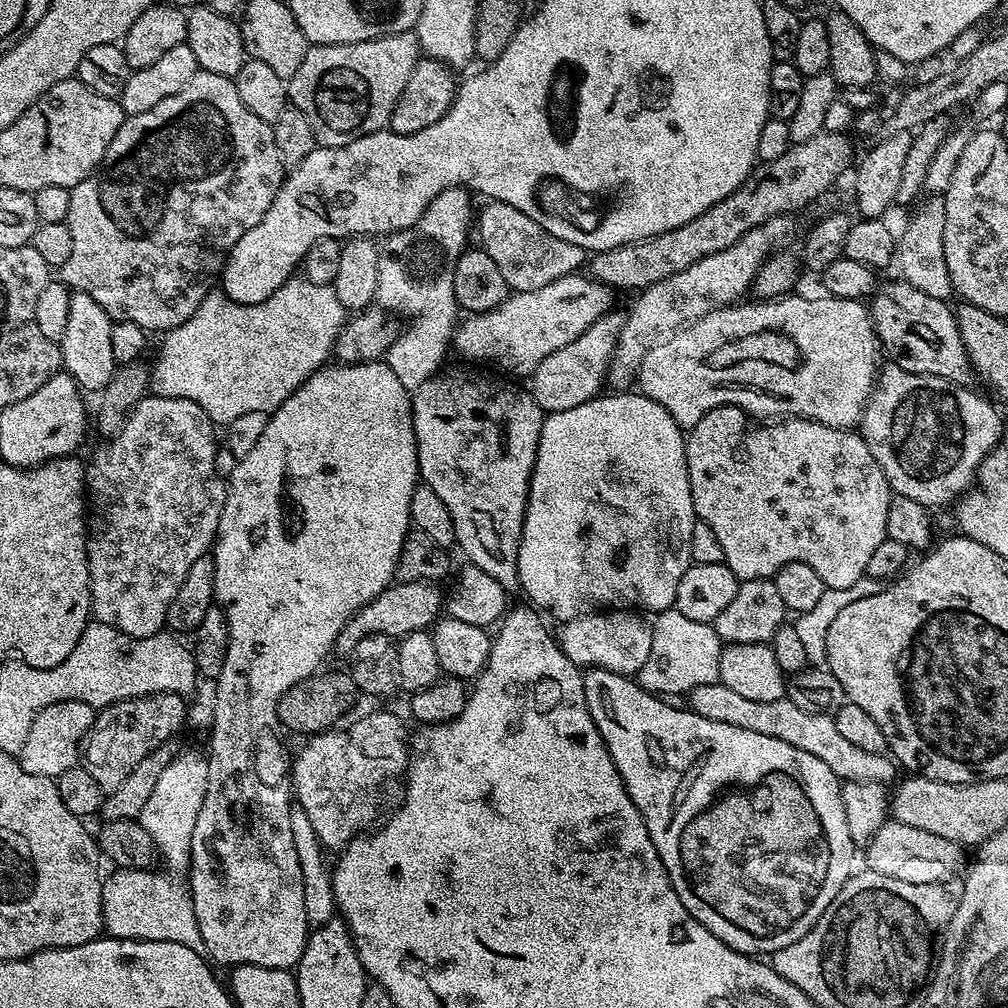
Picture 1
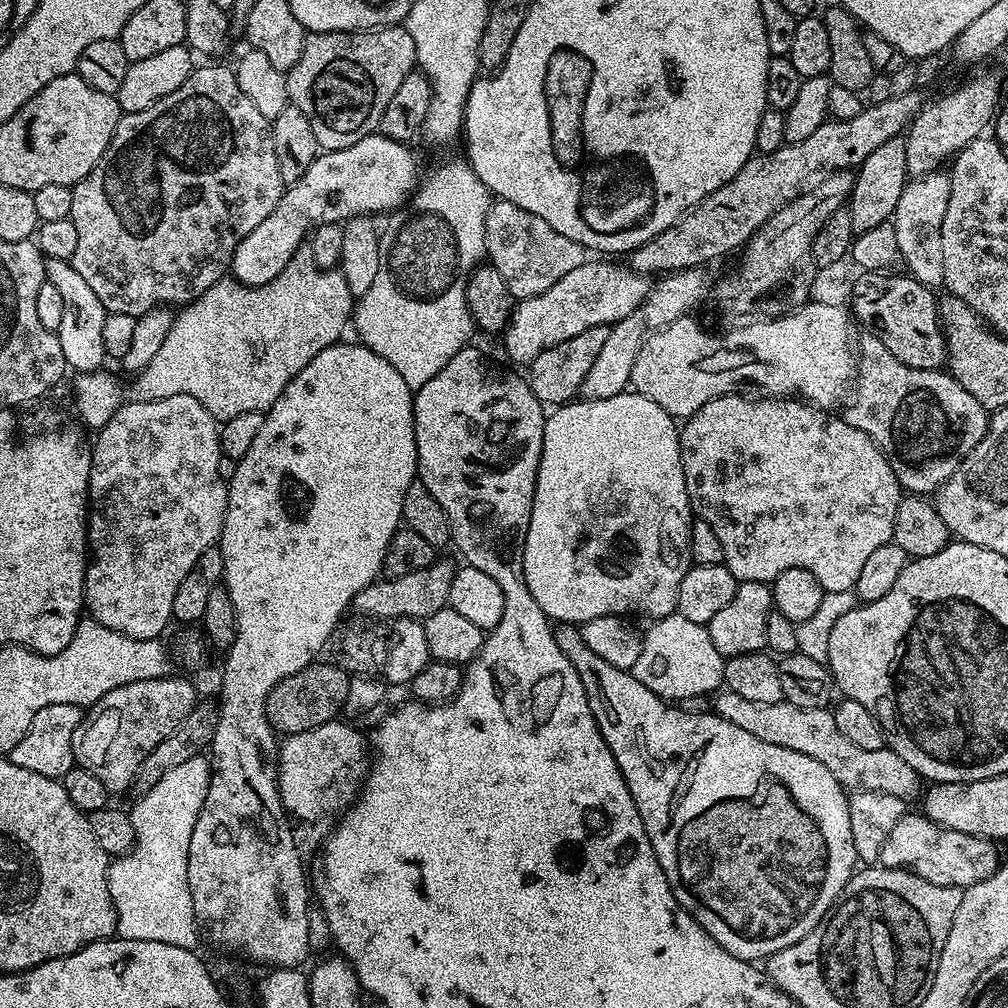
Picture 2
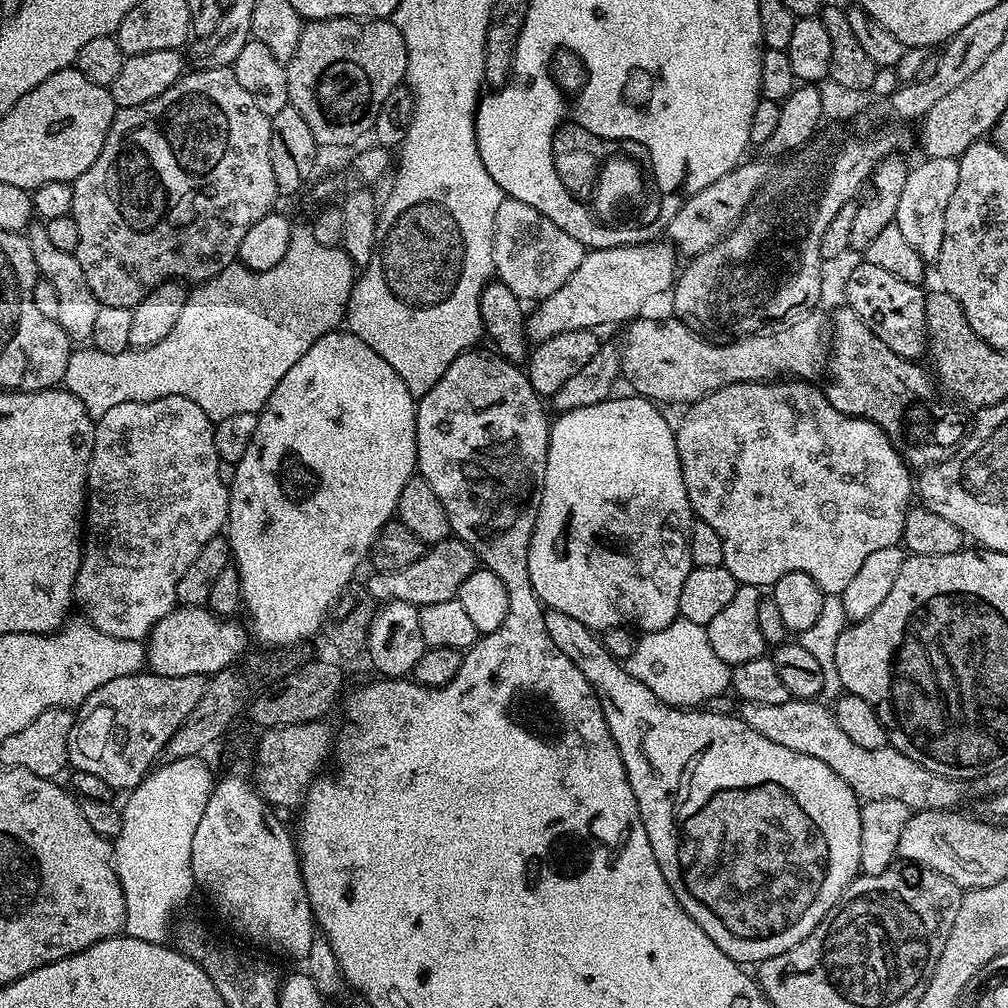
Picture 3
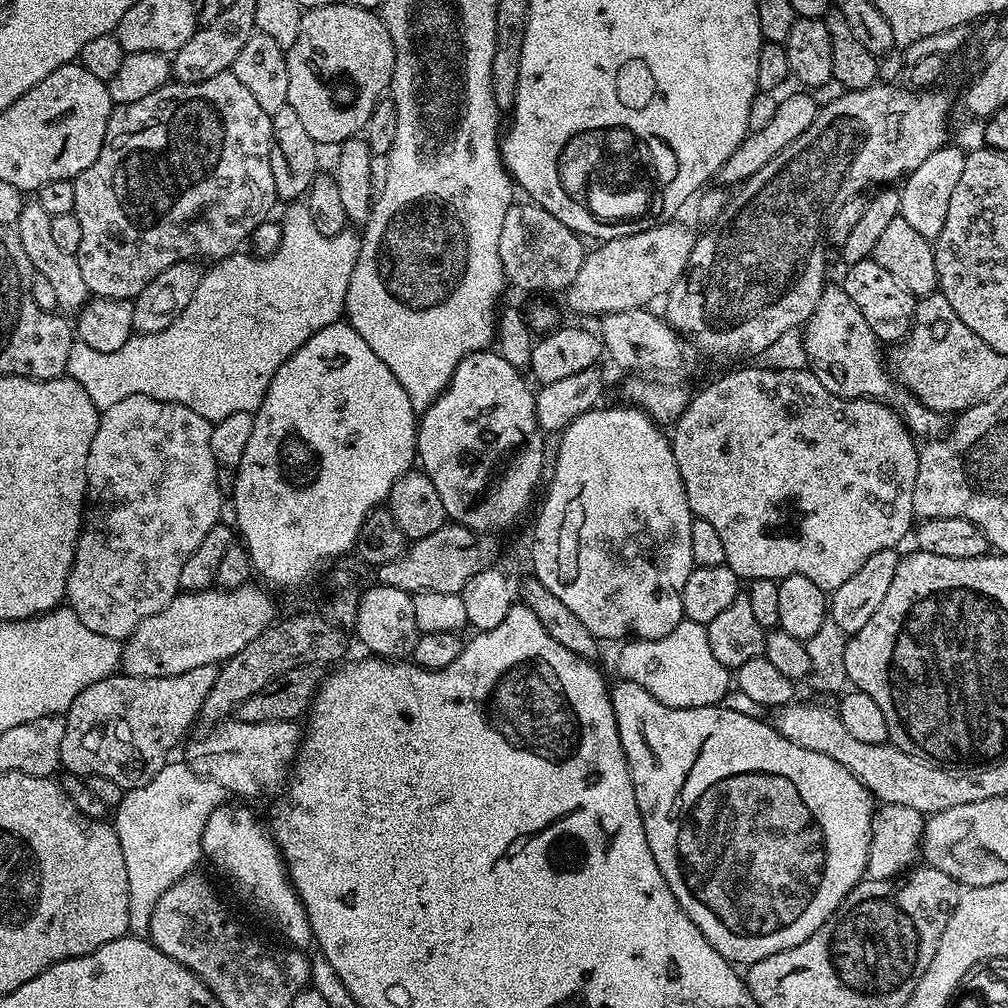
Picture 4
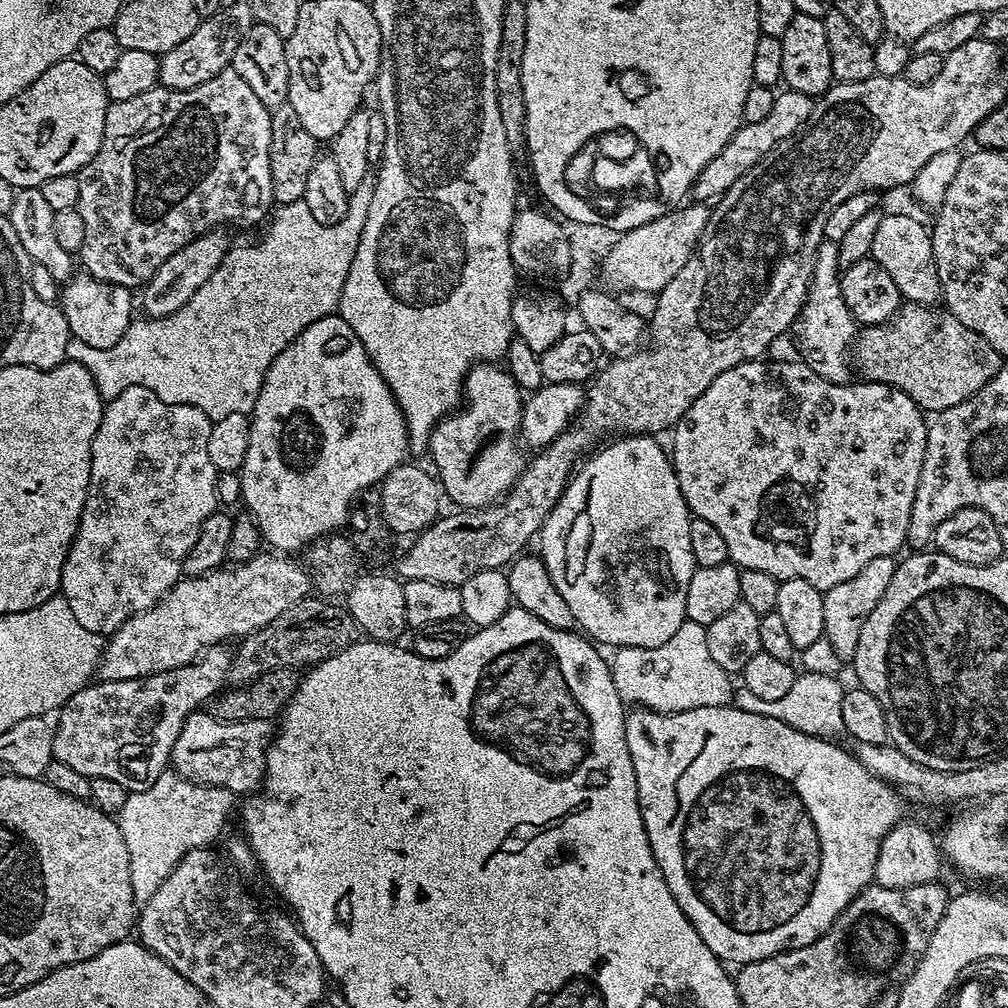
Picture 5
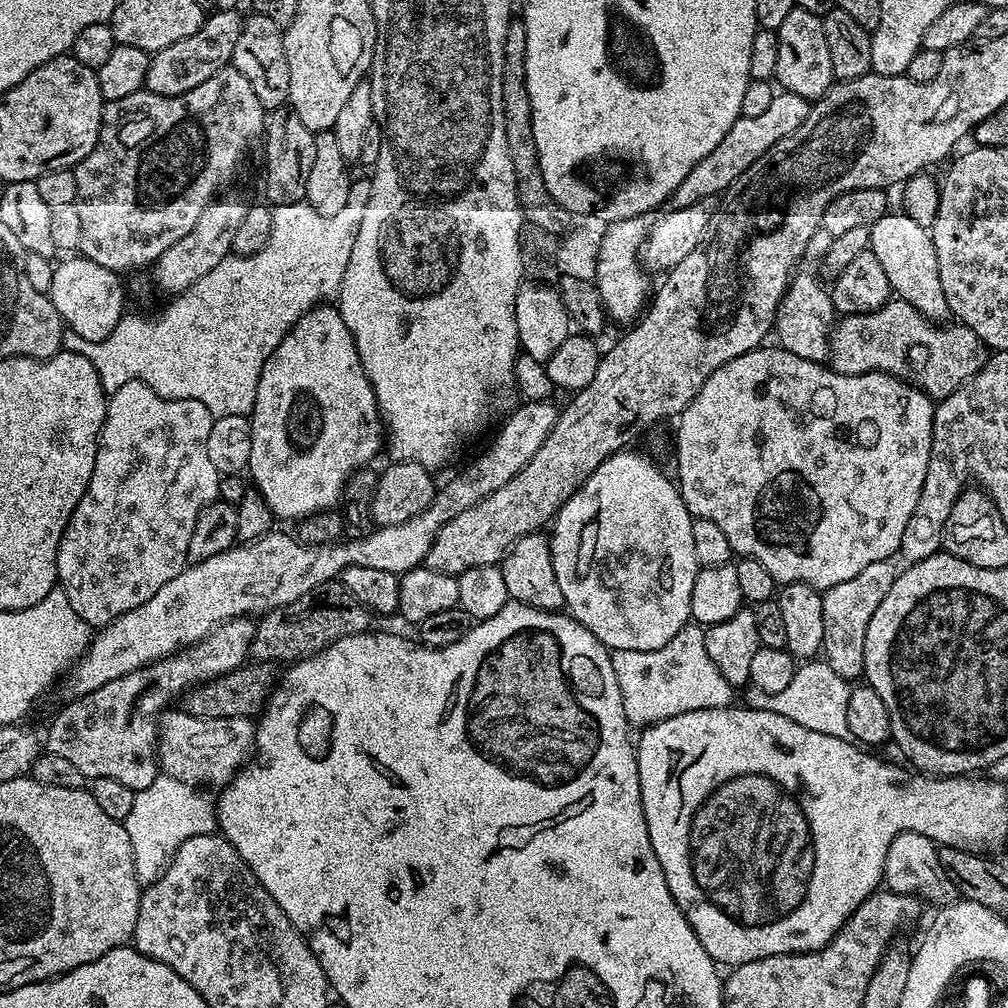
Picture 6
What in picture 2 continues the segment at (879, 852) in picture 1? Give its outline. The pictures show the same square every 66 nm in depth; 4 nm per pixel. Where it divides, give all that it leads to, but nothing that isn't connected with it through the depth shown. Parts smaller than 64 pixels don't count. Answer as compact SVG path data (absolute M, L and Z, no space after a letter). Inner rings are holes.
M905 814L881 846L879 863L886 868L906 868L935 884L950 884L963 890L990 878L1000 867L1002 857L996 848L993 841L943 828L923 814Z

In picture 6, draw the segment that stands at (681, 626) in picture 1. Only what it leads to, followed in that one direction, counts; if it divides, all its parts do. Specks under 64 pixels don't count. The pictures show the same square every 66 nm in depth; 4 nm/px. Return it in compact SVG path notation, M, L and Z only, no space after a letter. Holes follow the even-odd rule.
M689 622L658 650L612 652L616 676L620 672L620 664L624 664L624 680L628 680L628 704L622 704L622 710L629 725L657 724L659 720L678 714L707 708L727 708L733 703L734 686L726 682L726 678L718 674L718 666L710 662L710 654L706 654L704 628L695 622Z

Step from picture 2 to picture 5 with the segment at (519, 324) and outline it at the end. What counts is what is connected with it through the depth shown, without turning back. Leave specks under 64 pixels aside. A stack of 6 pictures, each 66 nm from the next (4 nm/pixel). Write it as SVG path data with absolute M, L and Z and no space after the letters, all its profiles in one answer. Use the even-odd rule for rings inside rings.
M704 202L692 203L696 204L685 203L662 218L654 218L654 222L646 222L618 236L616 244L606 253L598 268L609 289L629 288L632 292L651 294L661 292L666 282L670 282L670 278L674 278L674 274L686 266L710 227L709 205L704 205L707 204Z

